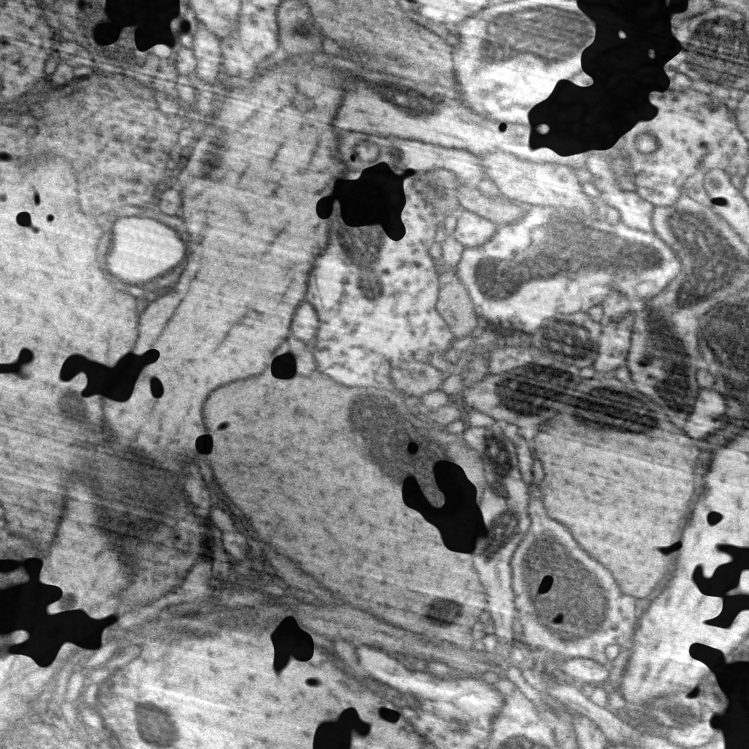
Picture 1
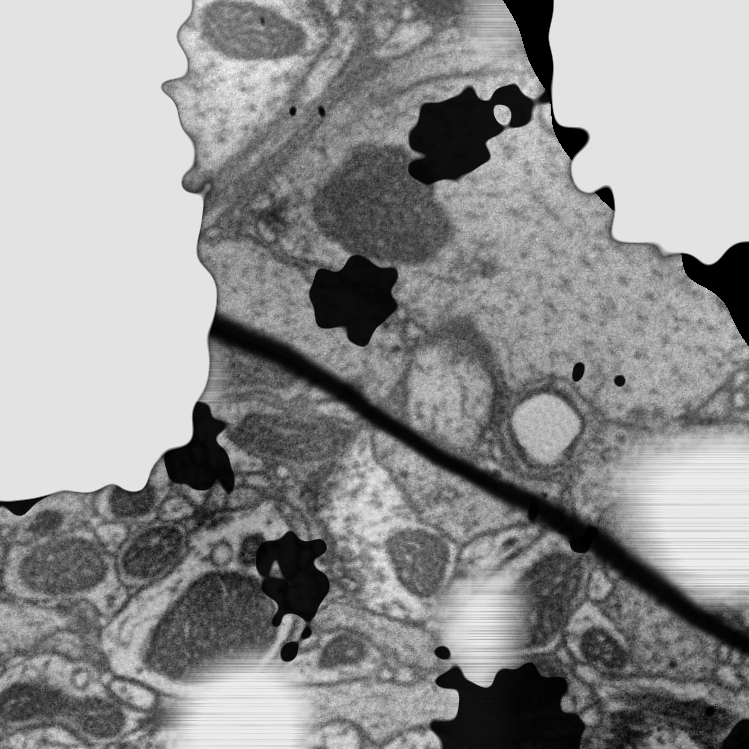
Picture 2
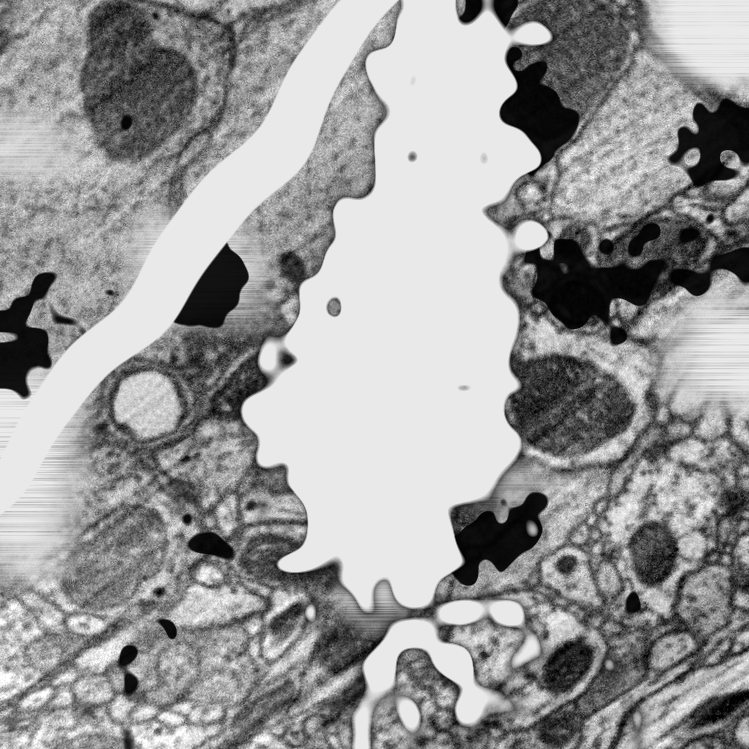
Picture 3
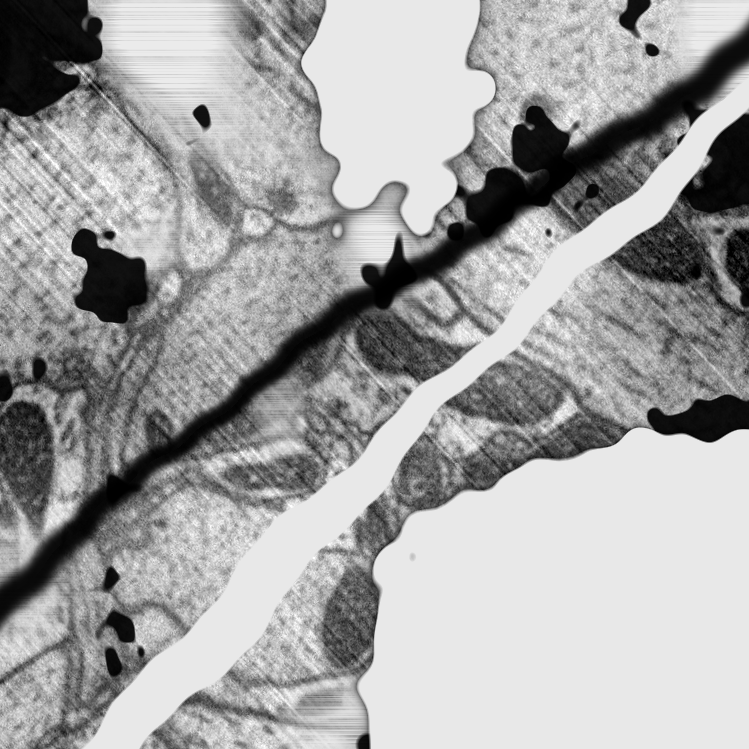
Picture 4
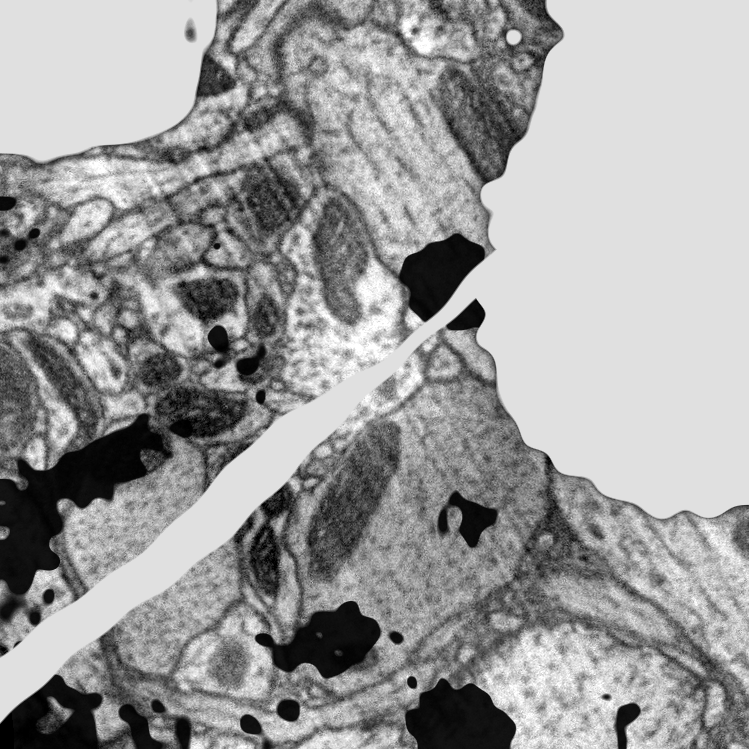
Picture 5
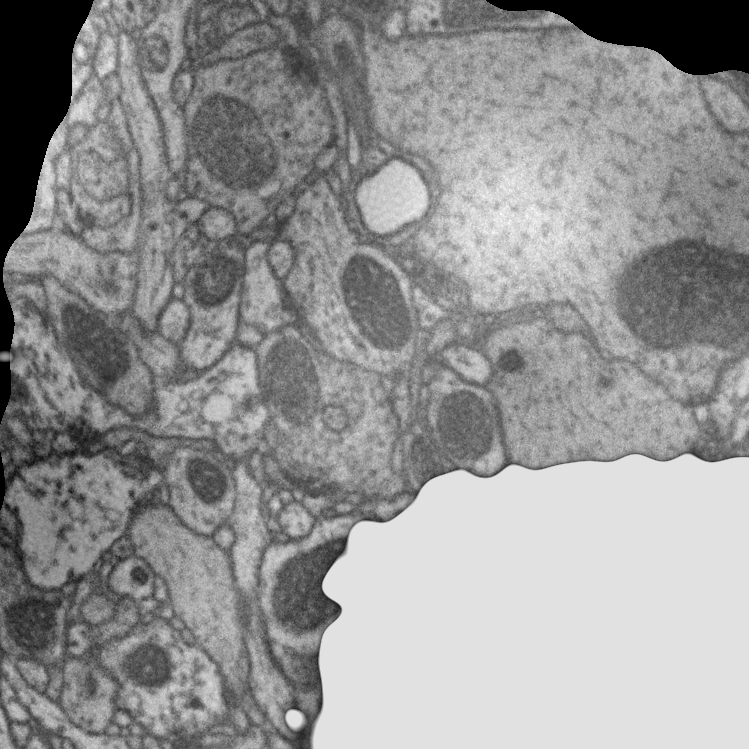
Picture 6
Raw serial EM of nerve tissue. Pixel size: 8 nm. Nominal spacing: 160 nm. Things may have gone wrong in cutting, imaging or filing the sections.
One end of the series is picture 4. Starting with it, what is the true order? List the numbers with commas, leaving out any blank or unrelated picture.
4, 5, 1, 2, 3, 6

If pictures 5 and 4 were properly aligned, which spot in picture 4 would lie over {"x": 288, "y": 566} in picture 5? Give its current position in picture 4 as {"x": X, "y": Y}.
{"x": 220, "y": 450}

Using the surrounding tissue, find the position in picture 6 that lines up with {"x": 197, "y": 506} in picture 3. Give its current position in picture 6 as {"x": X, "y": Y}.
{"x": 267, "y": 235}

